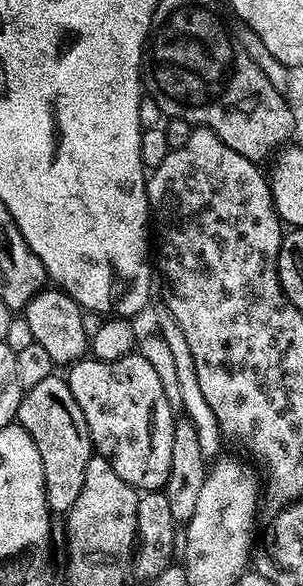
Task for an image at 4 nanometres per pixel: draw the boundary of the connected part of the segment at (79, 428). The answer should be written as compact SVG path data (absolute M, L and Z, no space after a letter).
M52 374L40 381L40 385L29 387L20 401L16 422L36 441L36 449L40 449L46 506L54 513L70 511L72 505L76 505L76 497L80 497L80 489L84 489L84 473L95 450L88 433L88 421L84 421L84 413L80 405L76 405L76 397L72 397L65 378Z

